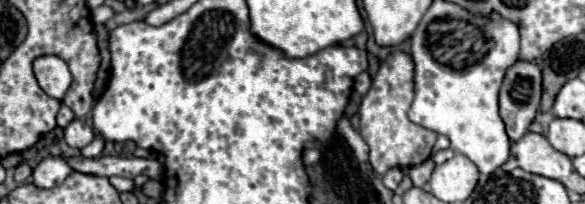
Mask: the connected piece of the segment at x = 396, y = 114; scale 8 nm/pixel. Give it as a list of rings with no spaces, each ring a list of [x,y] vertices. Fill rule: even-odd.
[[[392,52],[378,68],[368,94],[360,104],[360,136],[370,146],[370,164],[378,176],[398,166],[422,164],[436,142],[436,132],[410,122],[408,108],[414,100],[414,62],[406,52]]]

